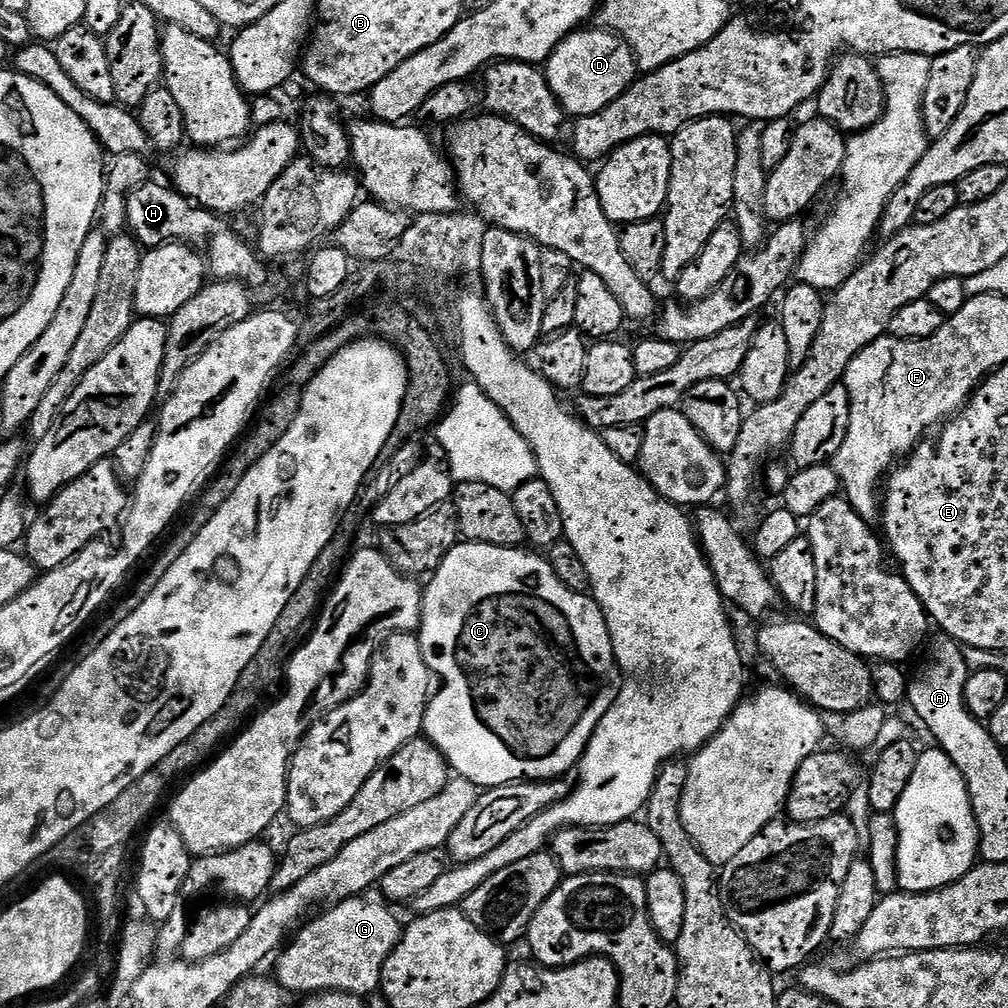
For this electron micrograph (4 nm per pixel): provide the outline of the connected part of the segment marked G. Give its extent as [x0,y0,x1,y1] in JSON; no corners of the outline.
[274,898,402,998]

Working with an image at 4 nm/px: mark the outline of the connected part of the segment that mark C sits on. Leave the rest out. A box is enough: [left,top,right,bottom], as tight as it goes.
[418,542,618,790]

